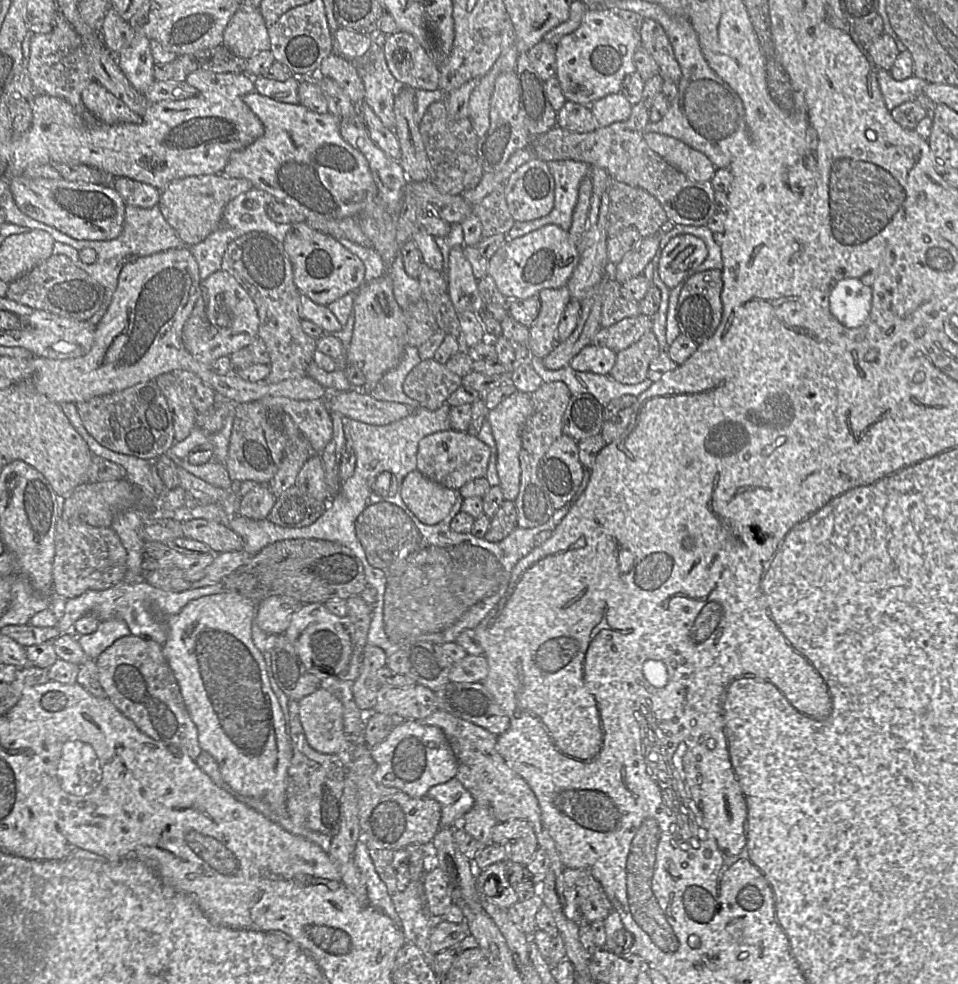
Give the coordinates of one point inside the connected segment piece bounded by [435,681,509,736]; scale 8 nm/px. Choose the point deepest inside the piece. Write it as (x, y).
(472, 702)

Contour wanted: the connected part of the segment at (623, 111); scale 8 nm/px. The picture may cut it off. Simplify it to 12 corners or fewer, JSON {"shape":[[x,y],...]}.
{"shape":[[621,93],[589,106],[599,127],[626,121],[632,104]]}

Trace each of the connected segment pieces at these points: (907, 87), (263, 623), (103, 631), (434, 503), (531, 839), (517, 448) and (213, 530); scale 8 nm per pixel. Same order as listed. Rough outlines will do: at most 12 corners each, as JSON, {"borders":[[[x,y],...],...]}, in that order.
{"borders":[[[878,67],[877,80],[889,111],[915,100],[928,83],[916,76],[895,80]],[[274,595],[257,603],[255,624],[283,635],[303,605]],[[119,618],[100,621],[96,631],[77,636],[96,659],[117,639],[130,635]],[[415,470],[399,494],[426,525],[441,522],[460,497]],[[523,819],[497,822],[492,843],[528,865],[538,849],[535,830]],[[517,391],[488,413],[504,499],[521,477],[521,432],[531,395]],[[184,520],[185,538],[213,553],[243,550],[242,538],[225,523]]]}

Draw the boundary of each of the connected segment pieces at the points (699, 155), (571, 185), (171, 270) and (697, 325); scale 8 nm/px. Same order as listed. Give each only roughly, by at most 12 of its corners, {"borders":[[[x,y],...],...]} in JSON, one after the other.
{"borders":[[[656,132],[647,145],[696,181],[710,181],[716,167],[702,152]],[[576,160],[547,162],[555,181],[550,213],[515,221],[508,239],[546,225],[568,230],[579,185],[589,164]],[[170,249],[123,265],[84,356],[32,357],[53,402],[187,370],[235,404],[325,399],[304,376],[218,375],[182,339],[198,264]],[[722,271],[684,280],[675,307],[680,335],[701,344],[723,313]]]}

